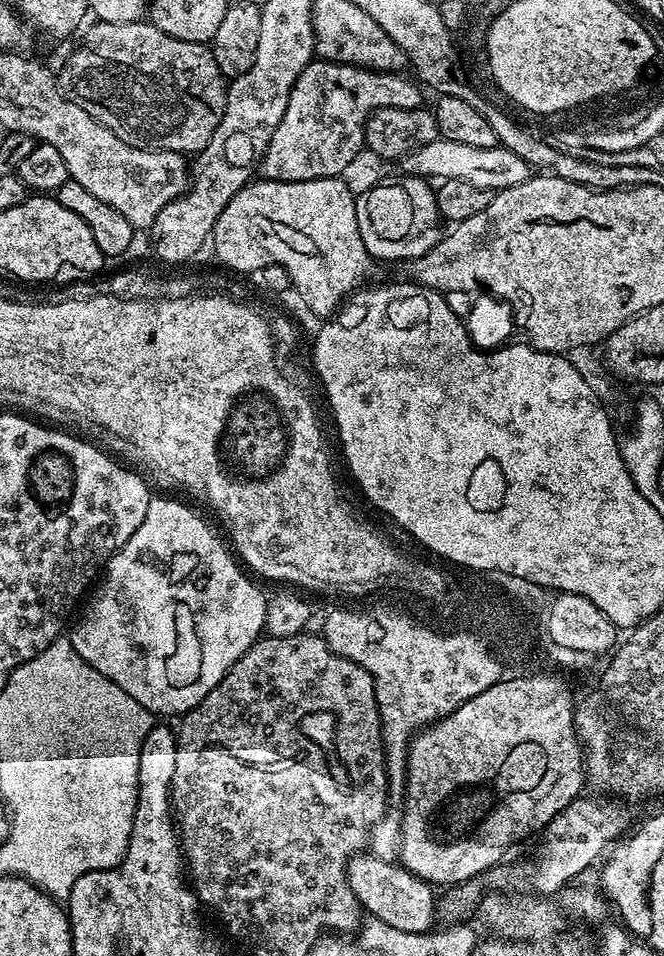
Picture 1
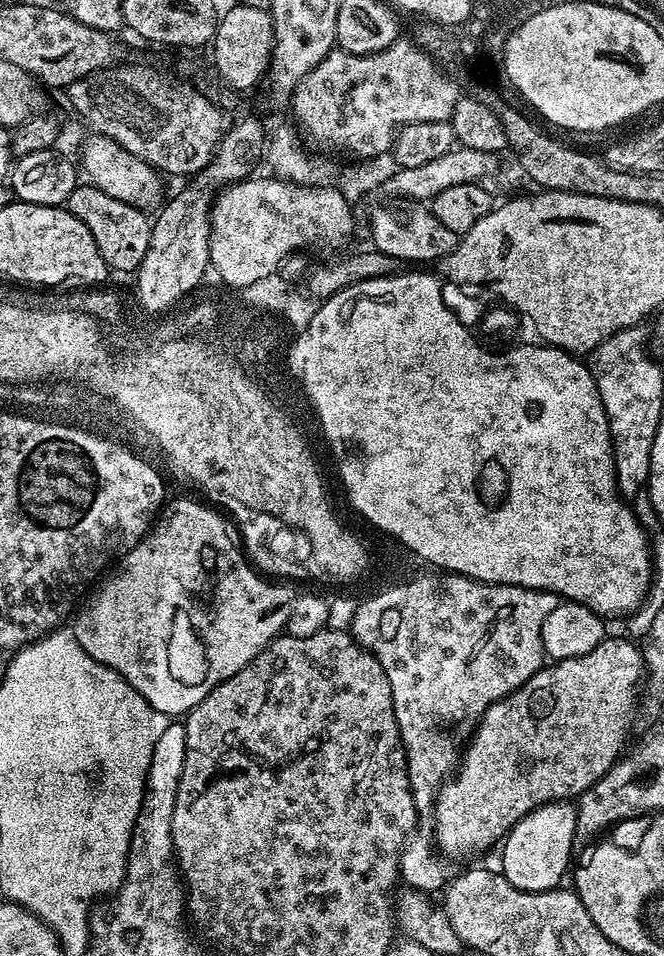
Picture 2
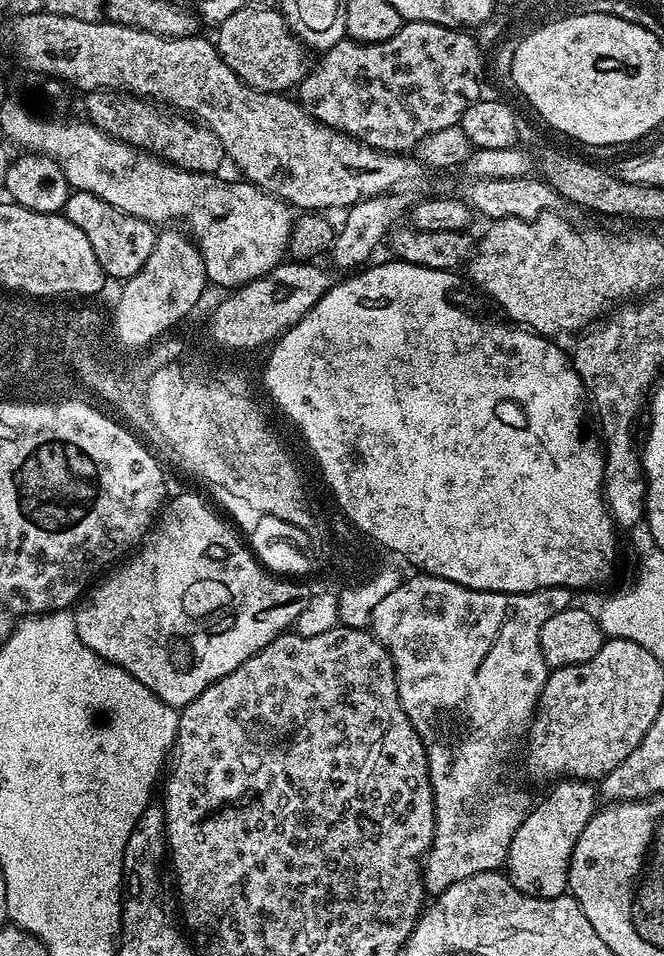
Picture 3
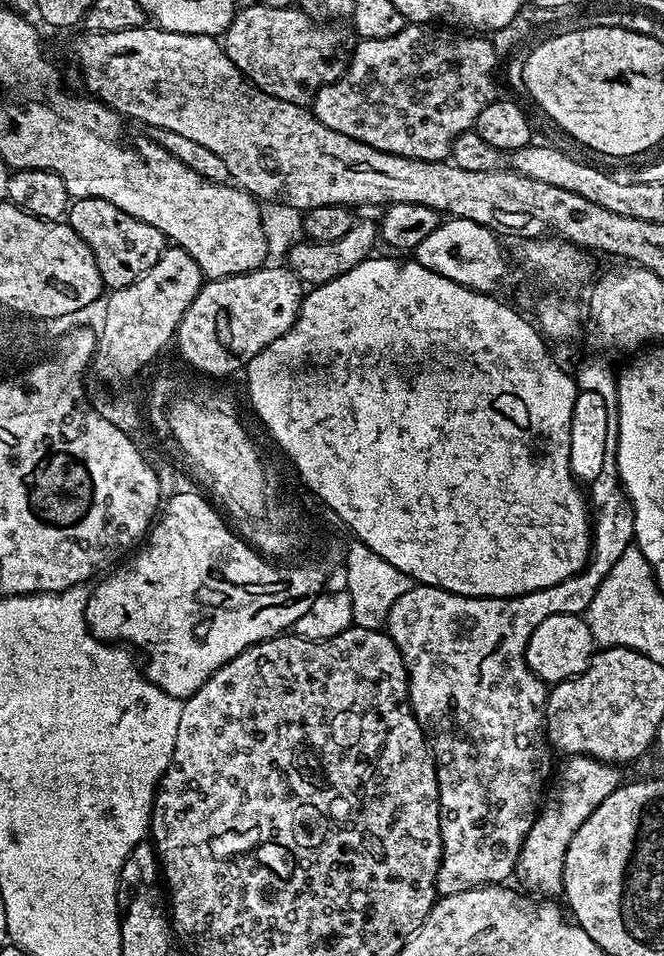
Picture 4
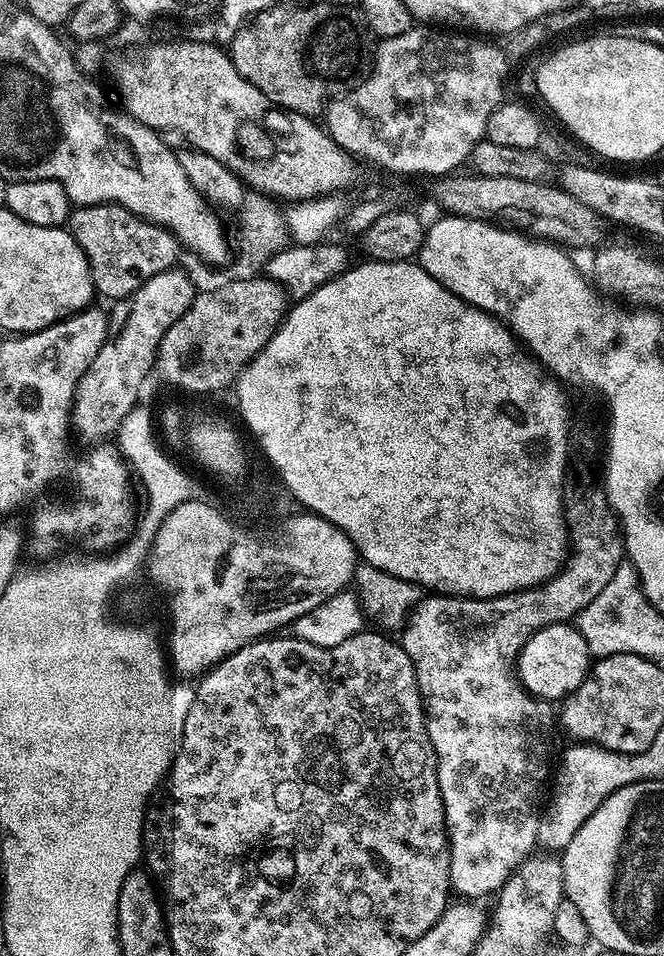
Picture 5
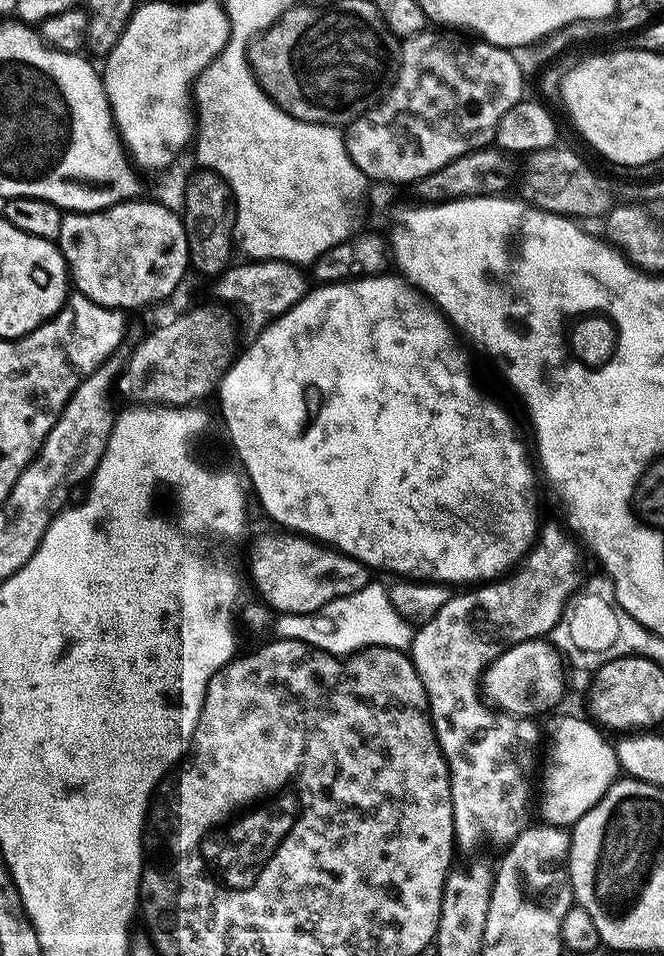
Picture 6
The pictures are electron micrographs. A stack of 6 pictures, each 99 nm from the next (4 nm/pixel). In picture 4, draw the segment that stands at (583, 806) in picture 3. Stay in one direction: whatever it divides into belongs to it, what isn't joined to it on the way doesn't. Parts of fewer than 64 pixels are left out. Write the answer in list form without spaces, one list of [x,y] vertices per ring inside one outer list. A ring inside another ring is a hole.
[[[569,756],[563,762],[565,764],[561,766],[560,773],[556,776],[556,785],[553,788],[551,785],[547,789],[546,799],[537,811],[530,826],[530,834],[526,834],[515,870],[515,875],[520,876],[521,882],[529,888],[529,890],[527,889],[529,893],[541,892],[544,895],[541,897],[544,898],[556,898],[556,896],[559,897],[563,893],[564,859],[566,858],[566,850],[570,846],[570,838],[574,838],[578,826],[582,826],[582,822],[586,822],[586,818],[590,818],[590,814],[594,814],[596,807],[622,784],[622,779],[620,780],[621,769],[619,767],[603,760],[596,760],[593,756]]]

